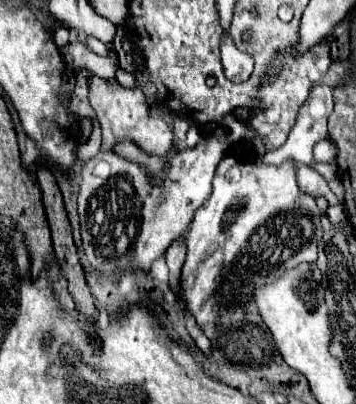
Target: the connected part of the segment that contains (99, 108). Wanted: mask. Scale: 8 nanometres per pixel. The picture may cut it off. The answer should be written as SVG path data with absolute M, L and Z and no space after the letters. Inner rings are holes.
M93 75L91 87L89 87L89 103L95 109L97 121L103 131L103 145L101 145L103 153L109 153L111 149L107 149L107 145L115 145L115 141L119 141L119 137L125 137L125 135L135 139L147 153L167 153L167 149L171 147L171 126L165 123L165 119L151 117L141 81L135 79L133 87L123 87L117 79L109 81Z

